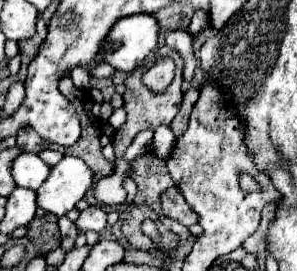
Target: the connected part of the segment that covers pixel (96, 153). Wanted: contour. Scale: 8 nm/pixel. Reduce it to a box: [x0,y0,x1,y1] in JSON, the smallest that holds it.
[16,75,114,181]

